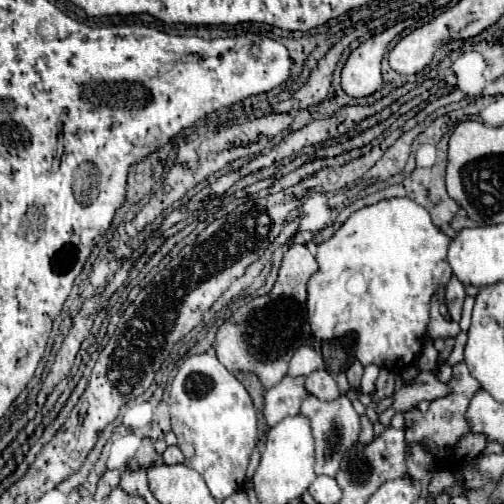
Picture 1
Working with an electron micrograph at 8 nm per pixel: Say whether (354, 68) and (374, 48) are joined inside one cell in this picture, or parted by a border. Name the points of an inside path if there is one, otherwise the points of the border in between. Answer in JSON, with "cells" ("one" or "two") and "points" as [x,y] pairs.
{"cells":"one","points":[[355,68]]}

